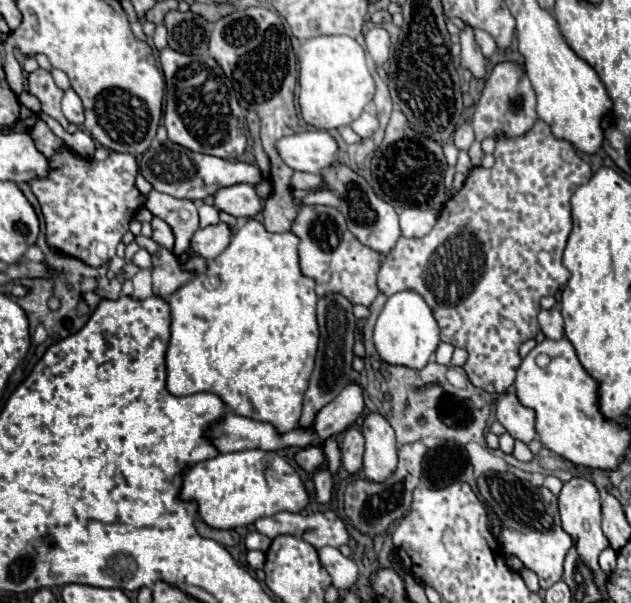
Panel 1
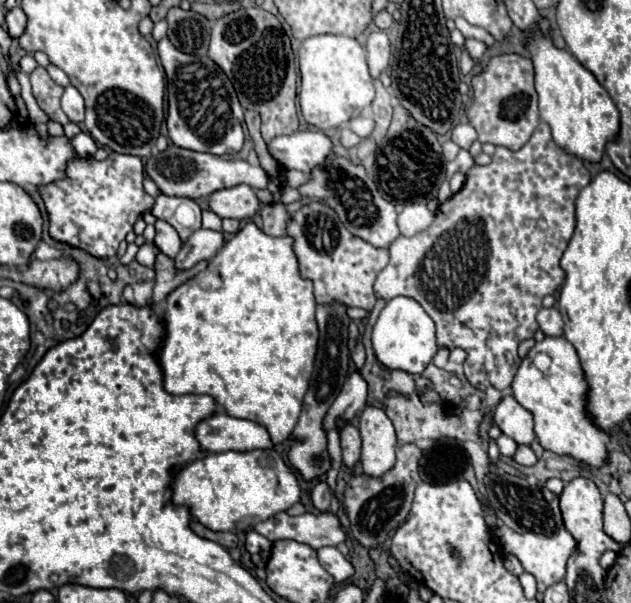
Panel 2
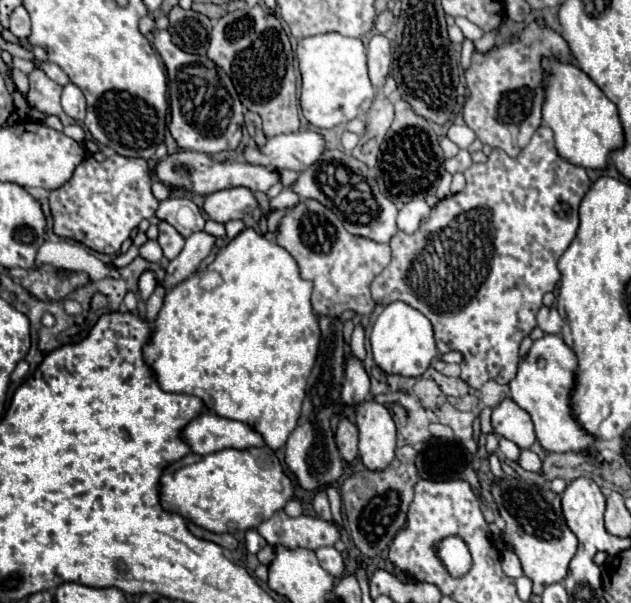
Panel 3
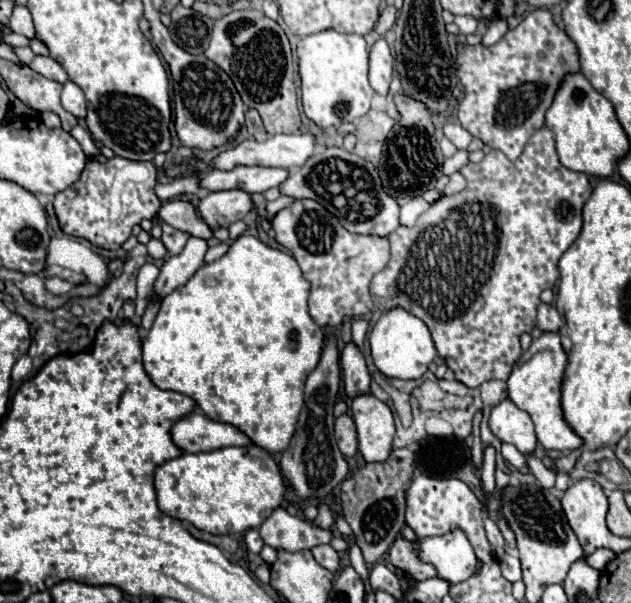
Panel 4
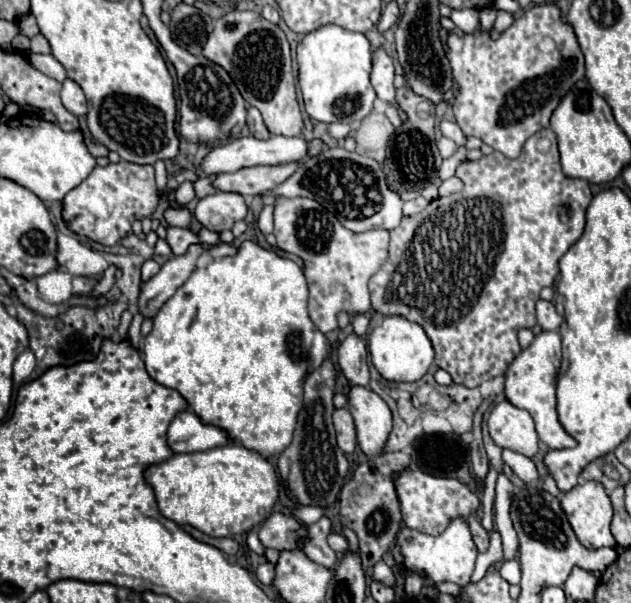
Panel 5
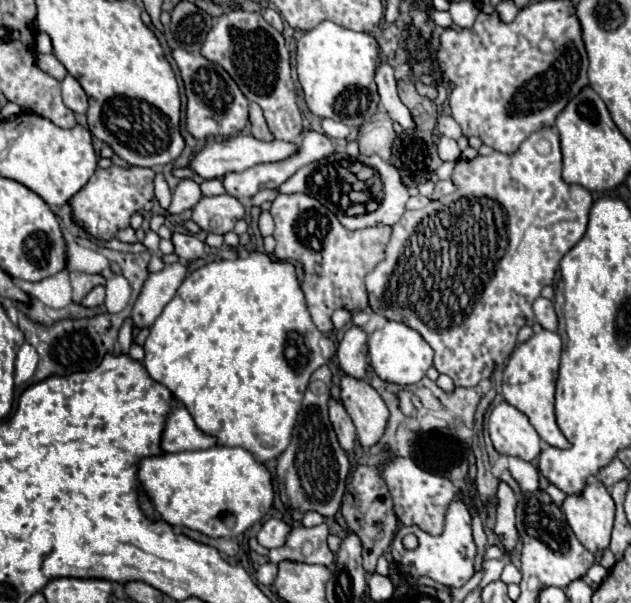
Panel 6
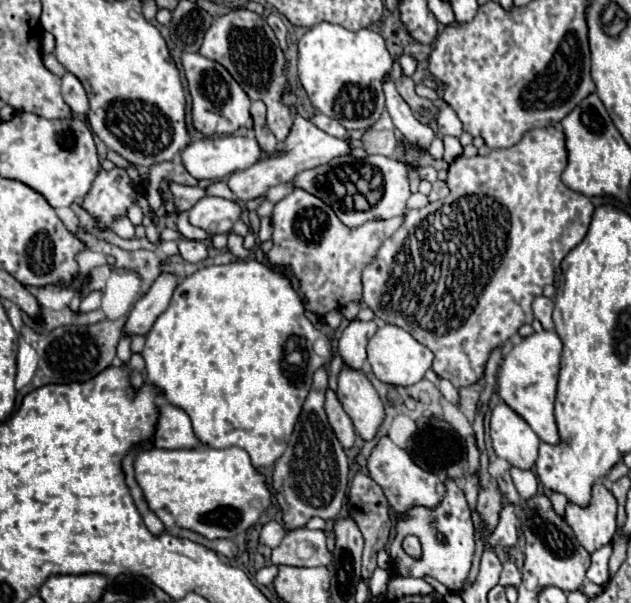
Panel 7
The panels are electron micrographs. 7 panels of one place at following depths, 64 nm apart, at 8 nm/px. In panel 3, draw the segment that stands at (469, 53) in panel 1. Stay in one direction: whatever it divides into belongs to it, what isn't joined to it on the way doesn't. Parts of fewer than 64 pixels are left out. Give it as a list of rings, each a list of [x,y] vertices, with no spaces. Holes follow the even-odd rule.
[[[494,28],[494,30],[486,32],[480,40],[476,40],[476,42],[474,42],[476,50],[478,50],[478,52],[488,52],[488,50],[496,44],[496,36],[498,36],[498,28]]]

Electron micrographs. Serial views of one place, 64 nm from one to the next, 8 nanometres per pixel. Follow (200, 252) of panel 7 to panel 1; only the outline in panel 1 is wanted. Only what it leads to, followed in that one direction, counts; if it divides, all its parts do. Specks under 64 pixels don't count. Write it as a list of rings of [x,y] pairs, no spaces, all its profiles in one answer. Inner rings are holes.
[[[160,218],[152,220],[152,228],[154,228],[152,240],[158,242],[160,246],[164,246],[166,250],[174,252],[174,232],[172,232],[172,228],[164,220],[160,220]]]

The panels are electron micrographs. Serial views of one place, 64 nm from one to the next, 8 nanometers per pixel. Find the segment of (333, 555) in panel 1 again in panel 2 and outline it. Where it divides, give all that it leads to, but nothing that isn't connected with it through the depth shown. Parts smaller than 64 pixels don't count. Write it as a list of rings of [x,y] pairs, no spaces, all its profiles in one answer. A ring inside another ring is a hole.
[[[320,548],[318,560],[320,560],[322,568],[340,584],[346,582],[354,572],[352,564],[338,552],[338,548]]]

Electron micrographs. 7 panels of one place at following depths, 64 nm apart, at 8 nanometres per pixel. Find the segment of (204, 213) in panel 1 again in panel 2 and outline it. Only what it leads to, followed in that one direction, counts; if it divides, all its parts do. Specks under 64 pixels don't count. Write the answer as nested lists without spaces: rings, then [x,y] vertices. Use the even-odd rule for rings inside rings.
[[[210,210],[202,212],[202,226],[208,230],[214,230],[214,232],[222,232],[222,220]]]

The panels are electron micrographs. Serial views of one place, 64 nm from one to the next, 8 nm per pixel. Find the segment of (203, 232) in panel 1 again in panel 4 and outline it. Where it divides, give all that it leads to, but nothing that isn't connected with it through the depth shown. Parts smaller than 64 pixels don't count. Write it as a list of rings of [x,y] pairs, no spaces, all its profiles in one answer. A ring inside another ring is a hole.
[[[192,236],[186,248],[178,256],[168,258],[160,268],[160,276],[154,282],[154,292],[150,296],[150,302],[162,300],[176,288],[184,286],[192,278],[192,274],[200,268],[206,250],[208,250],[208,242]]]

